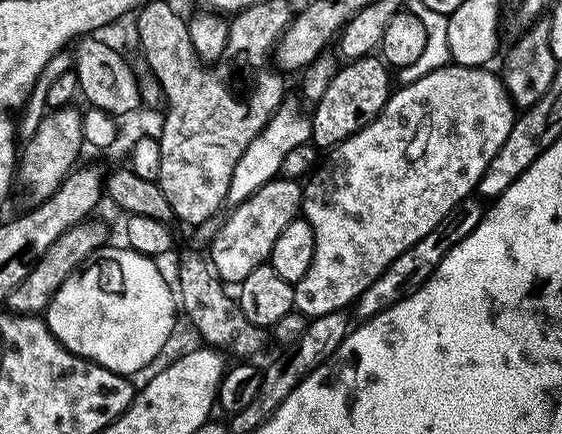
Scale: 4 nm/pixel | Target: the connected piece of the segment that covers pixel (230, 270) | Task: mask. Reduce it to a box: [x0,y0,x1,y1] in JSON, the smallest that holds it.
[210,178,302,286]

